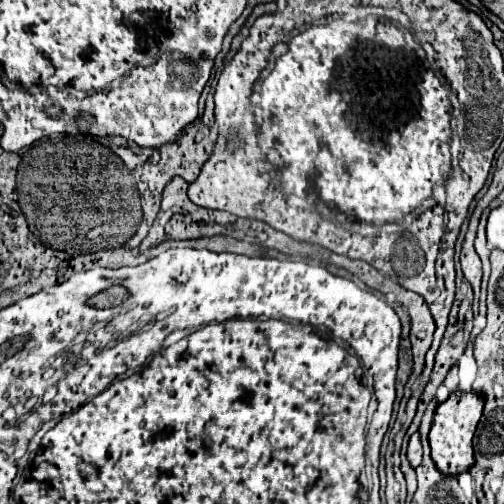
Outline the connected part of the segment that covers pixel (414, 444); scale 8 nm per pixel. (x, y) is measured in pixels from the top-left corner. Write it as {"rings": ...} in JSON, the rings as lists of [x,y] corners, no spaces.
{"rings":[[[416,431],[410,441],[408,441],[408,459],[412,467],[418,467],[422,461],[422,443],[420,443],[420,433]]]}

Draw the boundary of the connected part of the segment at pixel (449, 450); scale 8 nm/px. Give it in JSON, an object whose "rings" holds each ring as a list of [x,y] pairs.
{"rings":[[[460,389],[450,393],[450,397],[438,405],[428,439],[430,439],[430,449],[432,449],[432,461],[436,463],[436,469],[442,475],[460,475],[474,465],[472,437],[474,437],[476,425],[482,417],[482,407],[484,407],[484,403],[482,403],[480,395],[464,393]]]}

